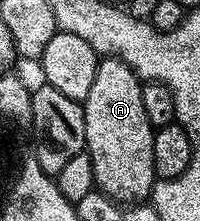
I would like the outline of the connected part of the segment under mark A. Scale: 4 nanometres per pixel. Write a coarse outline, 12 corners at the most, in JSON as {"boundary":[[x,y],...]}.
{"boundary":[[101,57],[87,91],[93,183],[118,203],[152,194],[141,78]]}

